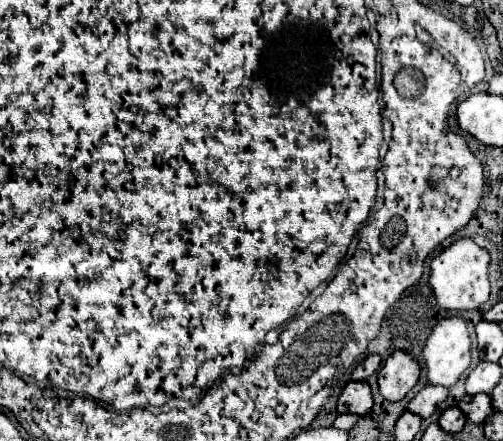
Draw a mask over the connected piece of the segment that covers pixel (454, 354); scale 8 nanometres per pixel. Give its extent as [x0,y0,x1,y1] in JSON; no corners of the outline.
[422,318,470,388]

